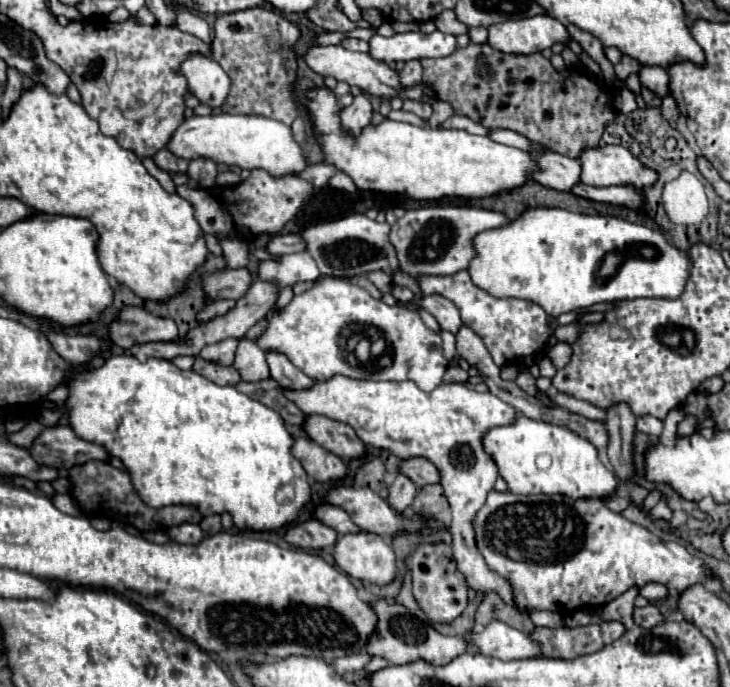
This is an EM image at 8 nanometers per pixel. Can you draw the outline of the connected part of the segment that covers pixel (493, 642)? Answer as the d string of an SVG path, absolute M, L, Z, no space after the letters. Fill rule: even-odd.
M494 620L480 634L466 634L474 648L484 656L494 656L500 660L524 660L542 656L540 644L534 642L528 634Z

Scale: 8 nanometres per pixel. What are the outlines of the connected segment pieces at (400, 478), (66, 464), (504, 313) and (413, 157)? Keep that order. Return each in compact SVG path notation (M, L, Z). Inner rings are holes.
M398 474L396 480L394 480L394 484L390 486L388 502L390 502L398 512L402 512L404 508L408 508L408 506L412 504L414 494L416 494L416 486L414 486L414 482L412 482L408 476Z
M70 426L46 428L42 436L32 444L30 454L38 464L54 468L72 468L88 460L110 458L104 446L78 438Z
M466 270L450 276L424 274L424 276L418 276L416 282L424 296L440 294L456 304L456 308L462 314L462 322L482 338L482 342L486 344L490 356L498 366L508 366L524 356L538 352L554 334L554 328L550 326L552 318L544 312L544 308L522 298L496 298L486 290L478 288L476 284L472 284Z
M314 88L304 98L326 154L324 162L336 164L360 190L402 194L410 200L438 200L444 196L486 198L522 188L530 182L530 174L540 170L526 150L498 144L488 136L472 136L464 130L418 128L386 118L378 126L366 126L356 138L344 136L340 104L332 90Z

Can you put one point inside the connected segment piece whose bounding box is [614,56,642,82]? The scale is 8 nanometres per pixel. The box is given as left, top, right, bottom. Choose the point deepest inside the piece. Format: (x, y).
(628, 66)

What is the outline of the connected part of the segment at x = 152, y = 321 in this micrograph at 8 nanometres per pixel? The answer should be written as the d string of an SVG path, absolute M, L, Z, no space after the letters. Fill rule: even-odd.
M124 308L110 326L110 340L120 348L146 342L174 342L178 328L170 318L158 318L144 308Z

